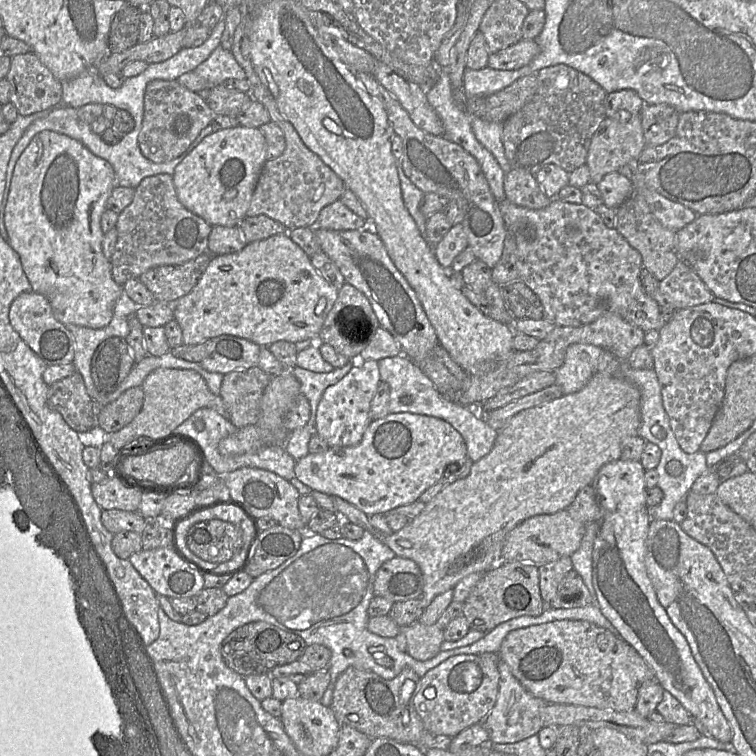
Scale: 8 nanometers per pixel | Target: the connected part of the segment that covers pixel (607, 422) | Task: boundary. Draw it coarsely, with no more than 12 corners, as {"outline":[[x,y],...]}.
{"outline":[[597,372],[513,415],[467,477],[391,535],[426,608],[567,509],[637,435],[640,391]]}

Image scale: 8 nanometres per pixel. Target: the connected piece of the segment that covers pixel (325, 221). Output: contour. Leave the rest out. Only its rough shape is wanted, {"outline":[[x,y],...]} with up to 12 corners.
{"outline":[[339,198],[320,211],[314,228],[366,227]]}

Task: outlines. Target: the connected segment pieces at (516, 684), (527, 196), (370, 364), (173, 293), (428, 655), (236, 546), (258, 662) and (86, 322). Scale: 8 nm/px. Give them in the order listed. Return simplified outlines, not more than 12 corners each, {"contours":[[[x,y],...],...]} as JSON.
{"contours":[[[501,659],[499,691],[482,721],[490,743],[536,735],[546,703]],[[522,169],[505,174],[508,201],[532,210],[552,201],[535,176]],[[354,361],[323,393],[315,433],[329,447],[361,442],[381,381]],[[213,256],[152,267],[138,278],[156,300],[192,290]],[[416,621],[401,628],[406,653],[418,661],[435,657],[444,641],[436,624]],[[220,519],[191,526],[186,543],[223,563],[240,551],[241,529]],[[264,621],[221,644],[230,669],[246,677],[298,661],[299,635]],[[51,130],[4,209],[32,291],[64,325],[107,326],[110,163]]]}

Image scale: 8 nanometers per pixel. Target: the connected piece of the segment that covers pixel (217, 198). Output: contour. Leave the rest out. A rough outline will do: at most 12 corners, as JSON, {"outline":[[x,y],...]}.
{"outline":[[259,128],[216,130],[172,175],[180,203],[238,226],[267,159]]}

